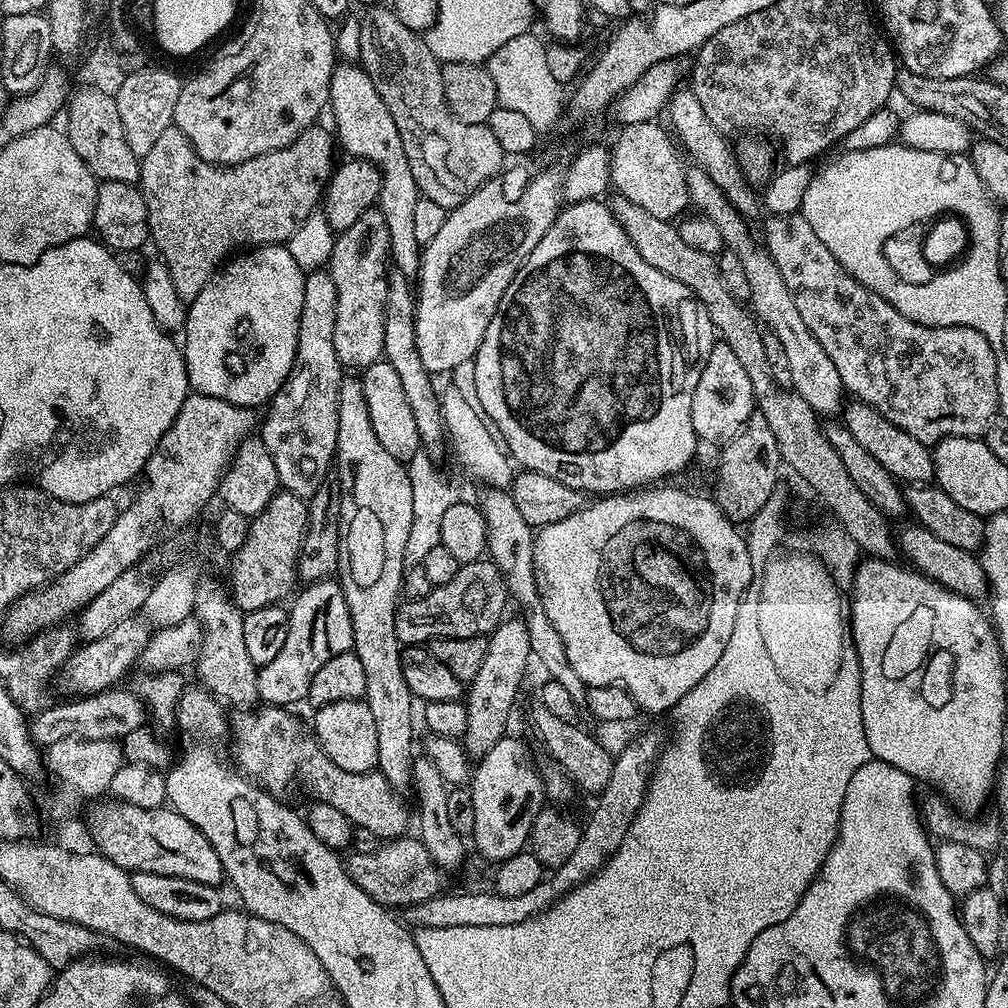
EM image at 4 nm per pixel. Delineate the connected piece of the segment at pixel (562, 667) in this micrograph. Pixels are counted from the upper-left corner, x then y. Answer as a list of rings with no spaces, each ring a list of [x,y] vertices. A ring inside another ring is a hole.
[[[500,488],[486,490],[486,494],[480,501],[480,509],[487,523],[487,555],[495,562],[503,580],[507,584],[507,590],[511,601],[518,604],[520,615],[526,622],[527,633],[530,637],[531,652],[533,659],[544,668],[544,673],[560,686],[569,691],[571,700],[576,705],[583,705],[587,685],[585,685],[574,668],[570,666],[566,656],[562,638],[558,636],[553,623],[546,617],[545,607],[542,606],[540,595],[537,590],[536,575],[533,572],[533,542],[534,530],[526,523],[525,518],[518,511],[518,506],[509,491]]]

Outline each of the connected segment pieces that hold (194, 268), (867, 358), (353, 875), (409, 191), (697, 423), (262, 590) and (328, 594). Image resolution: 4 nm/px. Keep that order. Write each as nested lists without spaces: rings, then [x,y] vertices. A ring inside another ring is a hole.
[[[173,126],[162,130],[154,147],[140,157],[138,187],[148,211],[148,235],[151,243],[156,243],[156,248],[160,251],[157,252],[159,259],[168,267],[170,282],[181,302],[191,302],[198,298],[202,286],[206,286],[209,278],[237,250],[251,250],[266,244],[287,245],[298,226],[302,226],[302,222],[306,222],[306,218],[310,218],[310,214],[317,211],[324,185],[334,167],[333,133],[320,127],[304,129],[284,148],[255,156],[240,164],[221,166],[203,160],[186,138],[186,134]]]
[[[803,214],[769,215],[767,219],[762,243],[774,258],[774,266],[778,266],[778,274],[782,274],[786,290],[790,290],[802,322],[806,322],[810,334],[818,338],[822,350],[826,350],[830,362],[834,362],[845,393],[861,404],[869,404],[878,414],[894,422],[898,430],[906,430],[910,438],[918,438],[918,442],[929,446],[951,436],[983,437],[985,426],[1000,407],[997,349],[986,342],[978,330],[966,326],[925,328],[894,310],[886,298],[862,286],[841,266],[838,258],[818,239],[818,234],[814,234]]]
[[[418,838],[408,839],[381,843],[374,854],[353,851],[346,860],[346,871],[352,881],[362,890],[366,890],[372,900],[394,910],[405,910],[412,905],[426,902],[427,899],[434,899],[445,891],[445,873],[430,858],[426,846],[422,846]]]
[[[356,62],[337,63],[330,78],[328,103],[332,120],[336,123],[334,136],[339,147],[341,144],[349,157],[370,162],[380,171],[378,211],[382,218],[386,218],[386,230],[390,234],[390,260],[395,271],[409,278],[415,277],[420,270],[422,245],[414,236],[414,206],[422,197],[414,182],[414,174],[410,174],[410,162],[406,158],[406,150],[402,150],[398,126],[394,126],[394,118],[390,118],[390,110],[386,110],[382,94],[378,94],[374,82]]]
[[[722,342],[709,350],[708,356],[703,361],[698,386],[694,390],[694,402],[692,403],[692,421],[697,437],[704,440],[731,441],[732,437],[739,436],[742,429],[754,416],[754,401],[752,399],[752,387],[742,362],[738,362],[734,350]]]
[[[283,490],[270,498],[266,510],[249,519],[246,542],[231,553],[232,569],[228,572],[228,580],[232,583],[232,602],[241,612],[262,610],[271,604],[279,605],[293,595],[292,587],[298,584],[296,563],[307,529],[308,506],[305,497]]]
[[[329,578],[307,585],[303,590],[305,592],[300,597],[297,595],[290,604],[286,643],[280,653],[256,673],[260,700],[268,706],[293,706],[299,700],[307,701],[314,674],[318,674],[318,670],[330,662],[330,658],[352,651],[350,610],[339,583]]]

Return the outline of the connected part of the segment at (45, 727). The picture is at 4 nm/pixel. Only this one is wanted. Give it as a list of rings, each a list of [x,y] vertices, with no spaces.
[[[116,688],[106,692],[95,692],[93,696],[68,698],[65,704],[49,703],[31,717],[32,738],[37,745],[47,746],[67,736],[79,736],[82,740],[123,741],[126,734],[145,727],[146,709],[144,701],[135,691],[122,692]]]

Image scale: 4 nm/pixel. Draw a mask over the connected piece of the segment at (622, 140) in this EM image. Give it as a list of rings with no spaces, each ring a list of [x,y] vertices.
[[[647,120],[626,124],[619,129],[616,141],[610,144],[611,187],[616,188],[615,191],[619,195],[630,198],[630,202],[642,206],[642,210],[654,214],[654,218],[675,221],[676,215],[690,204],[686,164],[680,161],[681,153],[669,129],[661,124]]]

